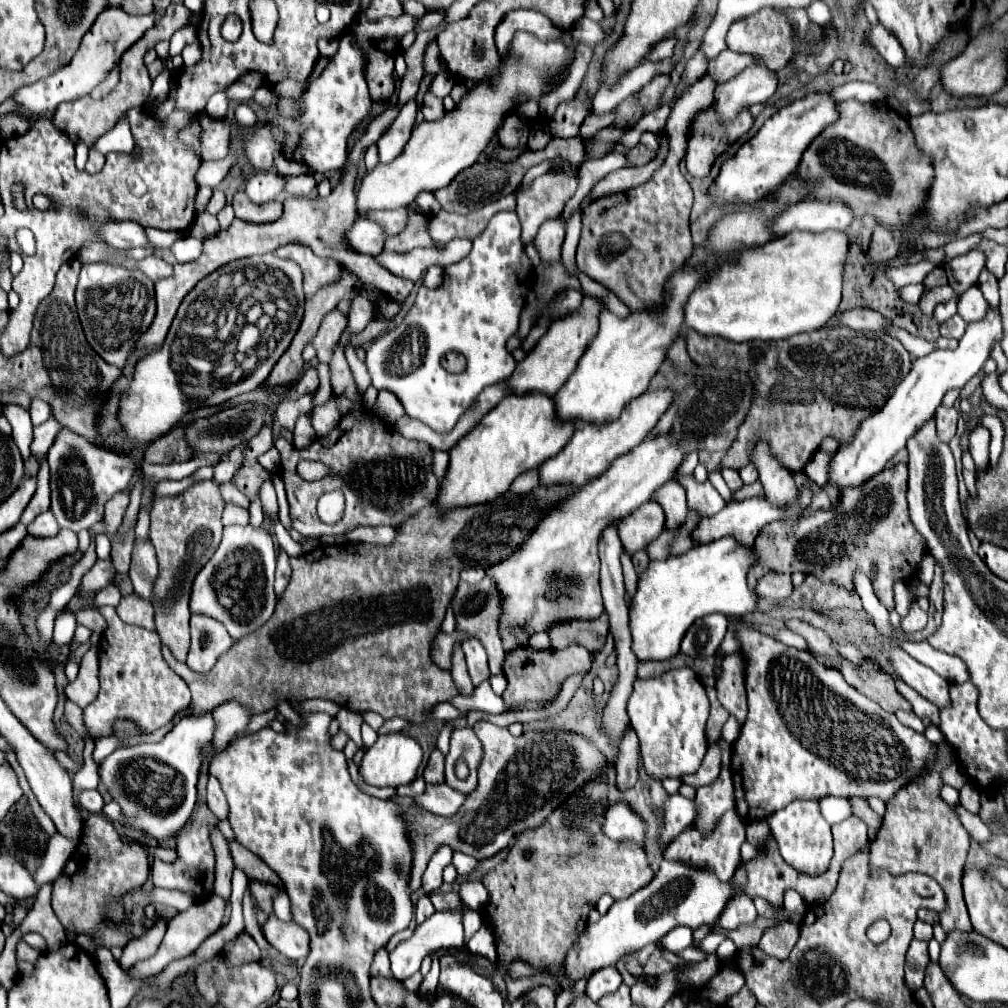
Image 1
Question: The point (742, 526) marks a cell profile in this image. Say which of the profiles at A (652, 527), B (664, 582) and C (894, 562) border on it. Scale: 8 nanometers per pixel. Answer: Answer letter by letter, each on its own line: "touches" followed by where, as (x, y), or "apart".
A: apart
B: touches (725, 537)
C: touches (763, 527)

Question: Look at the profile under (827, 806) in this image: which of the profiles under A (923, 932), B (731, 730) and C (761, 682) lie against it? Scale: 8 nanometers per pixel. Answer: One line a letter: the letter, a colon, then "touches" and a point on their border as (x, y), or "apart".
A: apart
B: apart
C: touches (834, 795)

